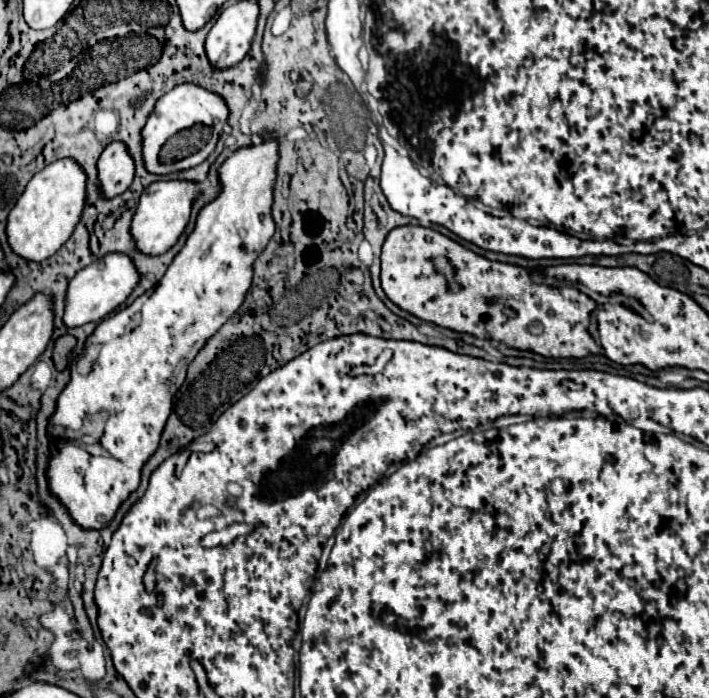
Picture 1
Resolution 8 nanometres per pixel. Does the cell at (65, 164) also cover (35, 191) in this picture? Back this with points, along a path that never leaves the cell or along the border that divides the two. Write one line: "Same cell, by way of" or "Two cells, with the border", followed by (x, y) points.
Same cell, by way of (55, 179)

